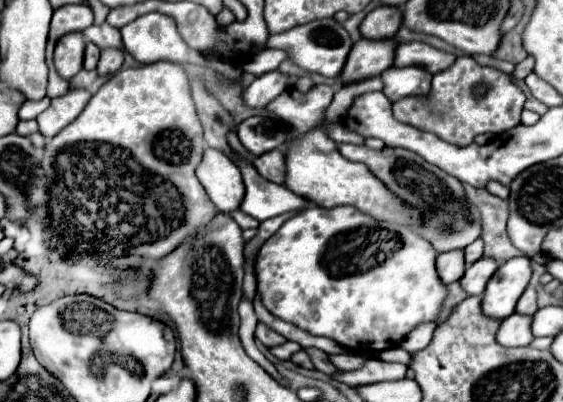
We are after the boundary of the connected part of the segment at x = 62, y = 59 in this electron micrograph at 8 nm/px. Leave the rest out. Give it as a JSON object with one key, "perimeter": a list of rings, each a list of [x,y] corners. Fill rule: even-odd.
{"perimeter":[[[65,34],[65,38],[57,42],[55,68],[65,80],[75,76],[83,68],[83,50],[85,50],[83,34]]]}

